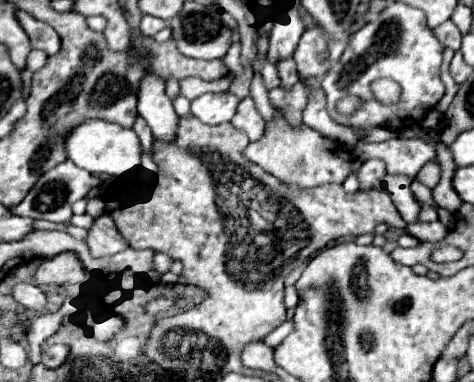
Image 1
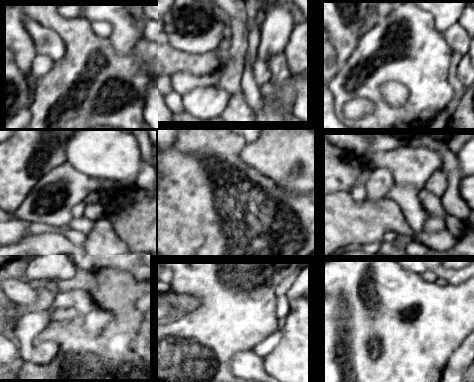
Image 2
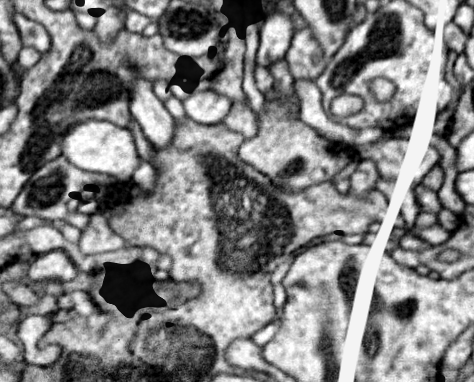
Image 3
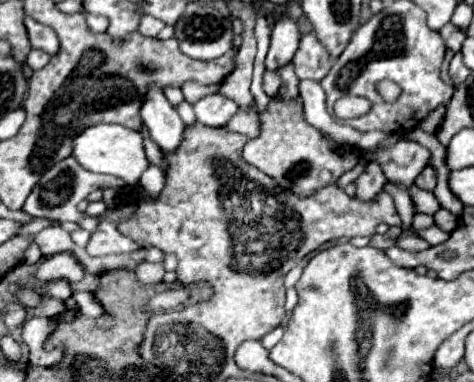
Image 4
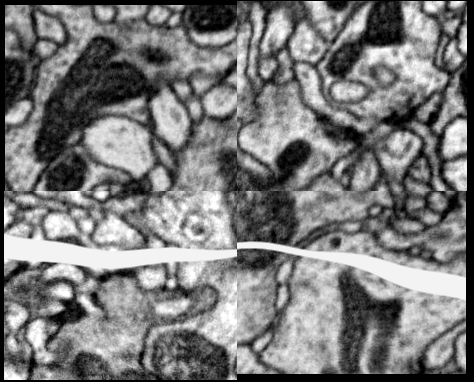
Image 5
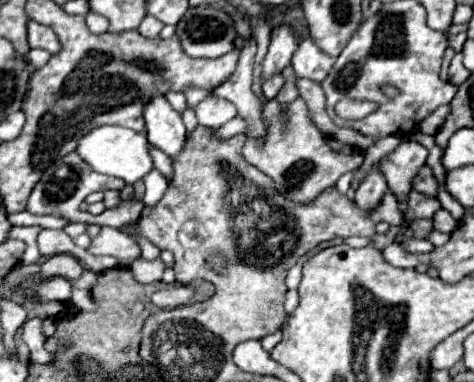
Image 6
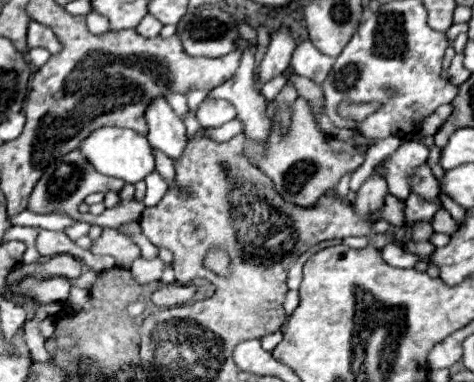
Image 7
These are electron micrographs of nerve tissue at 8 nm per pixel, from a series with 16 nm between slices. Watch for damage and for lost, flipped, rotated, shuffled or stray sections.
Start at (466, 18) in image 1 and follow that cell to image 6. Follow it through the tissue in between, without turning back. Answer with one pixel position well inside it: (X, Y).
(462, 16)

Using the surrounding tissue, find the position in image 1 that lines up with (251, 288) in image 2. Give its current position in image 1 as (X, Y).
(259, 279)

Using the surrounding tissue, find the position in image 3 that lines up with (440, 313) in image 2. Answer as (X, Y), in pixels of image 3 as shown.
(435, 307)

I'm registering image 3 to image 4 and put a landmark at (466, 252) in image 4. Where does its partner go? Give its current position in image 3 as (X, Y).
(468, 252)

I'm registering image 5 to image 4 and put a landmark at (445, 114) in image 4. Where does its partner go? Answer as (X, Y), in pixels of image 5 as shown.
(440, 102)

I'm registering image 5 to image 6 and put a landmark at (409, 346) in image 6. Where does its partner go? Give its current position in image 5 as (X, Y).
(399, 346)

